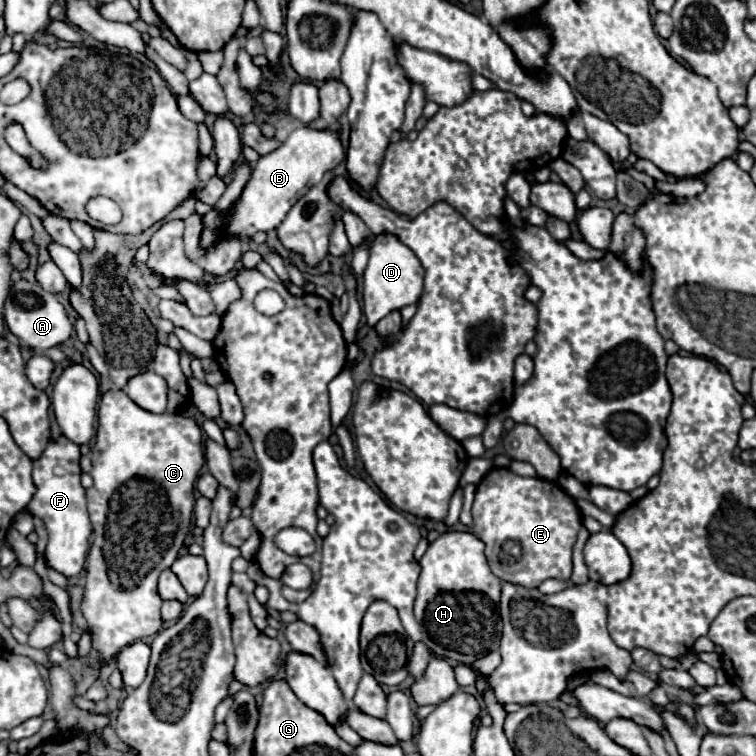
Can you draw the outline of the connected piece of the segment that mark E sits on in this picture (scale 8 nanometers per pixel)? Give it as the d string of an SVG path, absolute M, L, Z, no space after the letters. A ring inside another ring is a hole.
M495 467L491 469L475 491L473 501L473 527L475 533L485 543L485 557L491 571L501 579L513 585L539 587L545 579L569 579L571 577L571 549L581 527L581 511L575 505L575 499L559 487L555 481L545 479L527 479L515 475L511 469Z

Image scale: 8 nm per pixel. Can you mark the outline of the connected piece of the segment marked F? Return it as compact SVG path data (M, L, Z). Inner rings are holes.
M59 437L59 441L49 441L49 447L43 455L33 461L33 483L37 487L27 511L41 517L45 521L49 543L45 549L45 565L59 571L65 577L75 577L83 571L85 557L89 551L89 535L91 521L85 505L85 489L81 484L82 470L79 467L79 445L69 441L67 437Z

